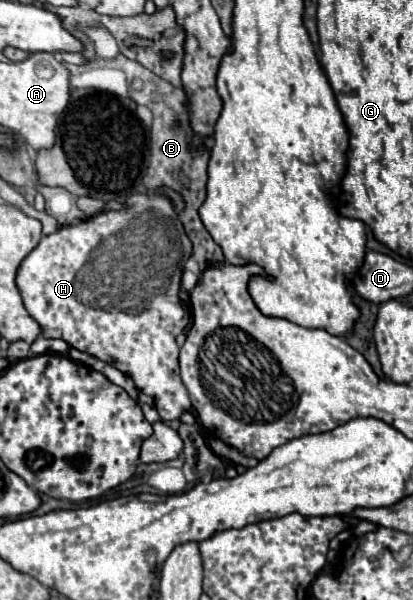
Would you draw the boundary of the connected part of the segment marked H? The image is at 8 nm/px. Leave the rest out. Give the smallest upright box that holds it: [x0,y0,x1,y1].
[17,190,191,420]

